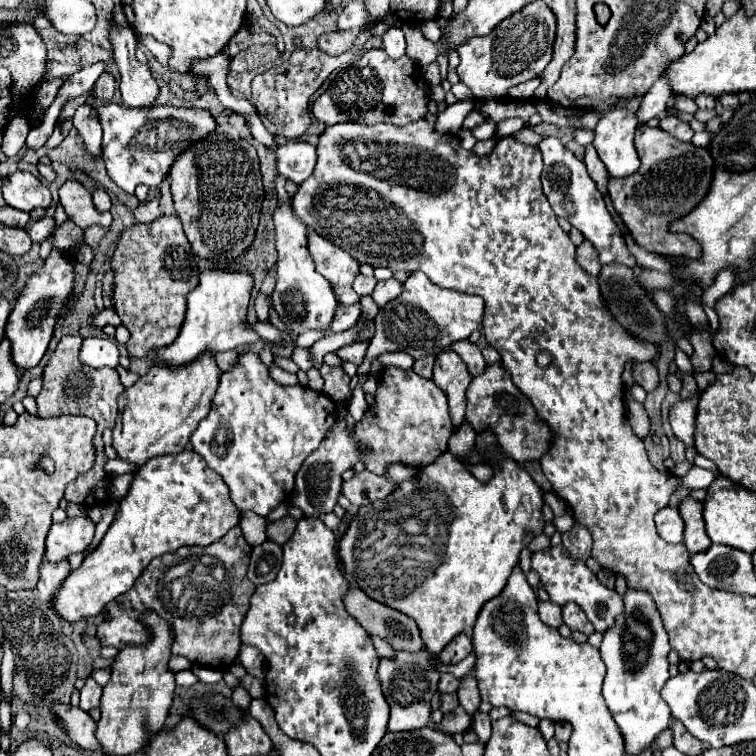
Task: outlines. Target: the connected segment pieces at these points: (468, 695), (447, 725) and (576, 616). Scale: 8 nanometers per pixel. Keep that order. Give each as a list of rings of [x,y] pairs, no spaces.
[[[470,672],[462,678],[460,688],[458,688],[458,700],[460,700],[460,706],[470,716],[474,716],[478,712],[482,698],[478,696],[478,680],[474,680],[474,672]]]
[[[458,706],[456,710],[452,710],[450,714],[444,716],[444,720],[440,722],[440,730],[446,734],[456,734],[456,732],[466,732],[472,724],[472,718]]]
[[[566,604],[564,606],[564,624],[570,628],[570,630],[578,630],[578,632],[584,632],[586,636],[590,636],[594,632],[594,626],[588,622],[586,614],[580,610],[578,604]]]

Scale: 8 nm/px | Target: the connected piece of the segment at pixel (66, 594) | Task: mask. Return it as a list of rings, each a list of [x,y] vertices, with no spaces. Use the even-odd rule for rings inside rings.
[[[194,450],[178,456],[154,456],[134,472],[134,482],[120,500],[114,522],[98,548],[84,558],[78,570],[70,572],[54,598],[54,608],[68,622],[98,616],[110,600],[132,588],[152,558],[176,552],[180,546],[208,546],[238,522],[240,512],[230,500],[228,486],[212,468],[204,466],[202,456]]]

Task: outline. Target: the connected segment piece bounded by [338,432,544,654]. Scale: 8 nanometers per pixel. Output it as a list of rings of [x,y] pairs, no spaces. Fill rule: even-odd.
[[[490,432],[478,436],[478,448],[486,454],[488,464],[494,466],[494,478],[492,478],[492,480],[488,480],[488,482],[478,482],[468,470],[464,470],[464,464],[462,464],[456,456],[442,454],[434,464],[430,464],[430,466],[418,470],[418,480],[414,478],[414,480],[410,480],[410,482],[402,482],[402,484],[390,494],[388,500],[380,500],[380,502],[376,502],[376,504],[372,504],[372,506],[360,508],[360,510],[356,512],[354,520],[350,522],[346,534],[344,534],[344,536],[340,538],[340,542],[338,542],[338,556],[342,558],[342,564],[346,566],[346,580],[358,584],[370,598],[374,598],[374,600],[378,600],[378,602],[382,602],[382,604],[388,604],[390,608],[396,608],[396,610],[404,612],[406,616],[414,618],[416,624],[418,624],[418,628],[420,628],[420,636],[422,636],[422,640],[424,640],[424,646],[426,646],[432,654],[440,654],[442,648],[444,648],[454,636],[458,636],[464,628],[474,626],[480,608],[482,608],[490,598],[498,596],[498,594],[502,592],[502,588],[506,586],[506,580],[508,580],[512,568],[518,564],[520,550],[526,548],[526,546],[532,542],[532,538],[534,538],[536,534],[540,534],[542,528],[544,528],[544,520],[542,520],[542,514],[540,514],[540,508],[542,508],[542,504],[544,504],[544,502],[542,502],[542,494],[540,494],[540,486],[538,486],[538,484],[528,476],[528,472],[524,472],[522,466],[518,466],[514,460],[510,460],[510,458],[498,454],[498,452],[494,454],[494,450],[490,450],[490,448],[494,448],[492,444],[494,444],[494,436],[492,436]],[[524,502],[528,502],[528,504],[532,506],[532,512],[534,512],[534,514],[532,514],[532,522],[528,524],[528,528],[520,528],[520,526],[516,526],[516,524],[512,522],[514,510],[516,510],[520,504],[524,504]]]

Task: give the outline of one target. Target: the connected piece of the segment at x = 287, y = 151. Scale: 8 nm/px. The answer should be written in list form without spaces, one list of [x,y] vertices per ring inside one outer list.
[[[290,140],[286,146],[276,148],[276,156],[278,172],[294,184],[302,184],[312,174],[316,164],[316,148],[300,140]]]

